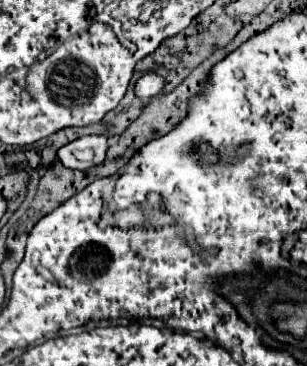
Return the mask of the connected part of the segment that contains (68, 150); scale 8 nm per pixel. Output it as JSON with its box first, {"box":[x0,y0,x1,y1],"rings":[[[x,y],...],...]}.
{"box":[58,136,106,170],"rings":[[[82,136],[58,150],[58,160],[70,170],[88,170],[104,160],[106,136]]]}

